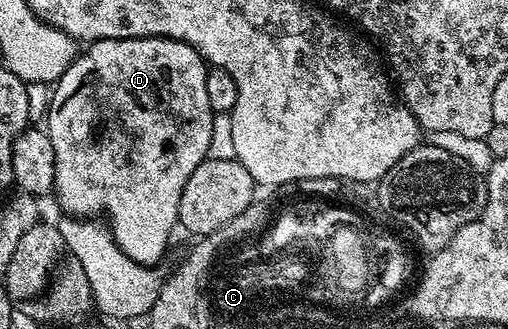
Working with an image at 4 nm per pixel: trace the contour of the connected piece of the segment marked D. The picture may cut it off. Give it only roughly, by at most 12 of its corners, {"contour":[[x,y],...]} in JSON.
{"contour":[[88,43],[52,87],[55,199],[156,267],[209,157],[210,67]]}

